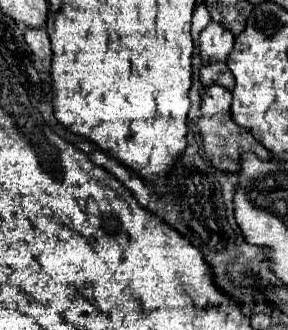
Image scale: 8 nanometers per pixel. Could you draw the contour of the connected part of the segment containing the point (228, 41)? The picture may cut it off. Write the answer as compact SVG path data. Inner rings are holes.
M210 22L200 32L200 58L204 64L212 60L226 60L230 56L234 44L234 36L222 24Z

